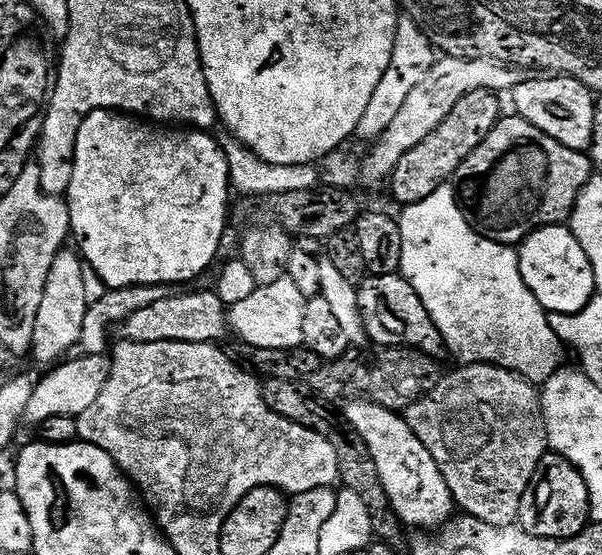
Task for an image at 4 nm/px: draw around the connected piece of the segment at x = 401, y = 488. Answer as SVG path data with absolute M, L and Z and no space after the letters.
M364 399L348 402L344 409L344 420L352 429L359 431L363 443L367 443L371 451L371 459L375 459L375 467L379 467L381 482L389 496L390 510L396 513L402 526L417 529L413 531L436 531L446 524L455 513L453 496L431 451L423 447L404 416Z

